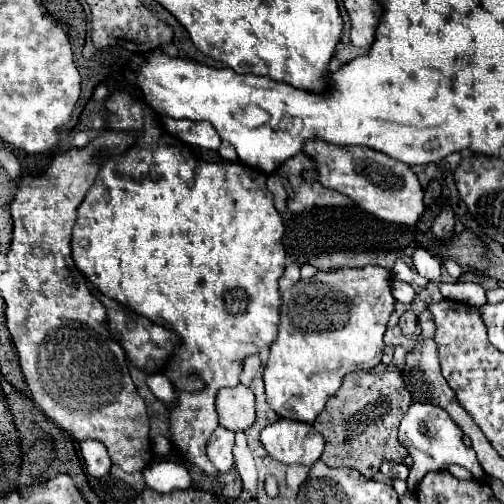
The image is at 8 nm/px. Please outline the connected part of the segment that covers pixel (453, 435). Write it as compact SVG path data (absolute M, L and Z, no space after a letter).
M412 402L400 422L398 440L404 444L404 448L408 450L408 454L414 460L414 464L410 466L410 476L406 480L410 492L414 492L418 488L424 474L428 474L432 470L446 470L450 464L464 466L474 478L484 476L484 470L476 458L476 452L462 442L460 426L456 426L456 422L450 420L448 412L440 406L426 404L426 402Z

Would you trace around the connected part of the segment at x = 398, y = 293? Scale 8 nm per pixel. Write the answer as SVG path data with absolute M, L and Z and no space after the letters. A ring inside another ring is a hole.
M398 280L392 282L392 294L396 296L398 302L404 302L404 304L410 304L416 296L416 292L410 284L404 284L404 282L398 282Z

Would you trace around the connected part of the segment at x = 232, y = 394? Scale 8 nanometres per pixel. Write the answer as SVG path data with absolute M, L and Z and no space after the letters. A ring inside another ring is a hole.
M246 386L224 388L216 394L216 412L220 426L238 432L248 430L254 424L254 394Z

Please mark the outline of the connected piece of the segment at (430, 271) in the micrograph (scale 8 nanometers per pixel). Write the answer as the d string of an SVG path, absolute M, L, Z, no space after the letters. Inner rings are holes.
M416 248L414 256L412 256L412 262L414 262L414 268L420 276L424 276L432 284L438 284L440 262L426 248Z

